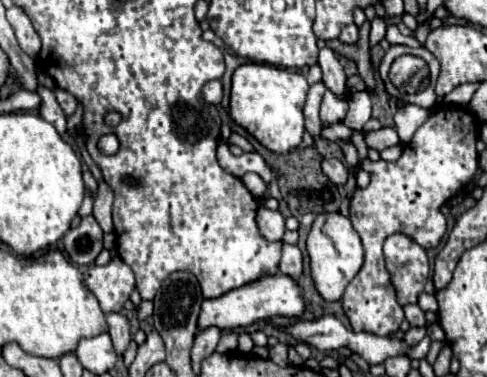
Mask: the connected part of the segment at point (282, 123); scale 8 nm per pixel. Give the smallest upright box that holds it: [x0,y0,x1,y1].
[230,63,308,155]

